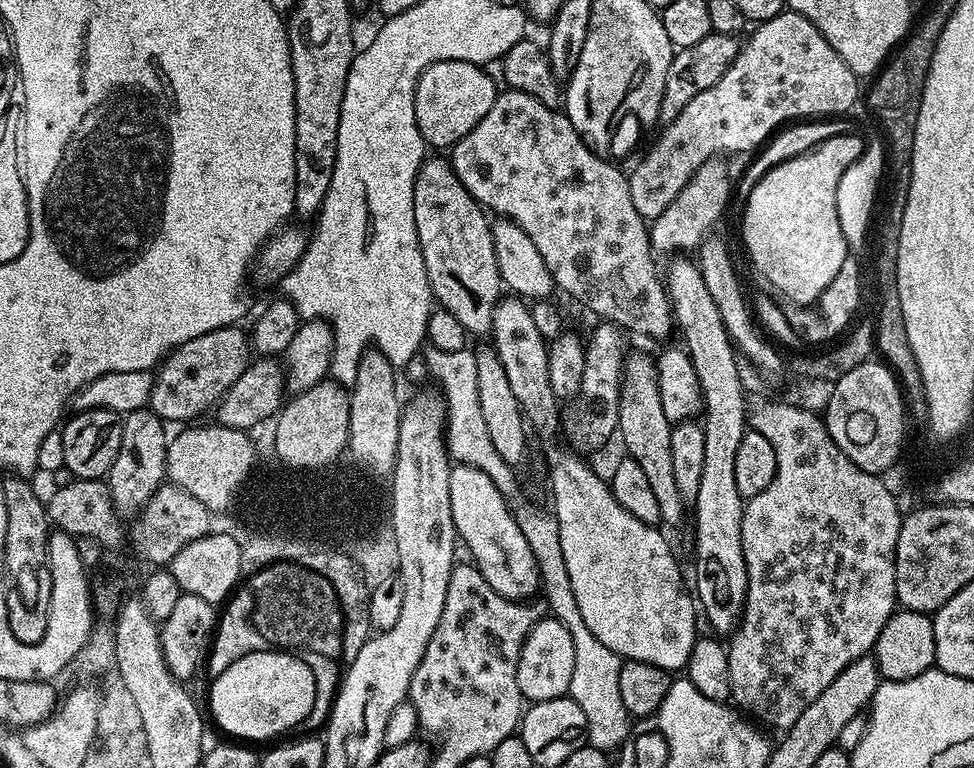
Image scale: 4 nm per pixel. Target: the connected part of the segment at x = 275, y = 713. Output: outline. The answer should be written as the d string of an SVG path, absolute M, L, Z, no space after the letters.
M250 650L242 658L238 658L238 662L234 662L230 666L226 666L226 670L222 670L222 674L218 674L211 681L212 683L212 716L216 719L216 724L224 732L229 732L229 737L239 738L244 742L256 742L252 740L268 740L271 736L280 736L283 732L288 732L291 728L299 729L303 720L311 712L314 706L314 677L310 672L309 666L299 655L293 654L288 650Z

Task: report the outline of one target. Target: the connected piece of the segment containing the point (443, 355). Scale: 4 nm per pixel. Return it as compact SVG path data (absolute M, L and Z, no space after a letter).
M427 343L421 351L433 379L439 378L439 389L445 403L446 447L451 459L480 469L494 482L499 492L524 492L517 480L513 465L505 462L491 441L482 406L479 405L478 364L476 353L469 347L456 351L442 351Z

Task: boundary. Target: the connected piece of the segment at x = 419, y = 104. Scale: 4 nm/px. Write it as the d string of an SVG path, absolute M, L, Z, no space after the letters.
M429 64L424 71L421 80L416 84L416 121L420 127L420 133L425 145L436 148L451 149L453 144L459 142L469 128L473 128L486 114L490 106L494 106L498 95L498 87L487 76L485 69L478 64L465 64L462 70L456 66L445 66L444 64Z

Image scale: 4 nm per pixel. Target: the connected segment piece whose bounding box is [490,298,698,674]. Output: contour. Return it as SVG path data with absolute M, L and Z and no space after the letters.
M501 298L497 302L494 310L493 324L491 328L491 347L495 348L498 358L502 362L502 370L506 370L506 378L510 382L510 390L514 390L514 398L518 398L518 406L524 413L526 424L529 429L545 444L544 452L548 458L548 484L552 487L552 506L551 511L554 513L558 522L558 533L561 534L562 555L566 562L566 571L570 576L571 589L574 590L575 601L578 602L578 609L581 611L582 619L586 626L590 628L590 633L594 634L603 646L608 646L625 661L637 660L638 662L646 662L650 666L658 666L662 670L666 670L669 674L676 674L679 670L687 669L688 659L690 658L690 650L698 639L696 633L696 616L698 620L698 604L694 599L693 593L684 585L684 576L680 573L680 564L676 561L676 556L672 553L672 548L668 545L668 540L663 536L659 527L647 524L646 522L638 522L638 518L634 518L634 514L630 514L630 510L622 510L622 506L618 506L618 502L614 498L609 481L604 480L587 464L586 461L580 460L581 453L573 450L569 445L562 444L559 440L562 432L562 415L560 416L561 401L557 400L554 390L550 390L550 370L548 369L548 344L542 338L542 334L538 334L538 326L534 326L534 318L532 317L531 307L523 299L520 298Z

